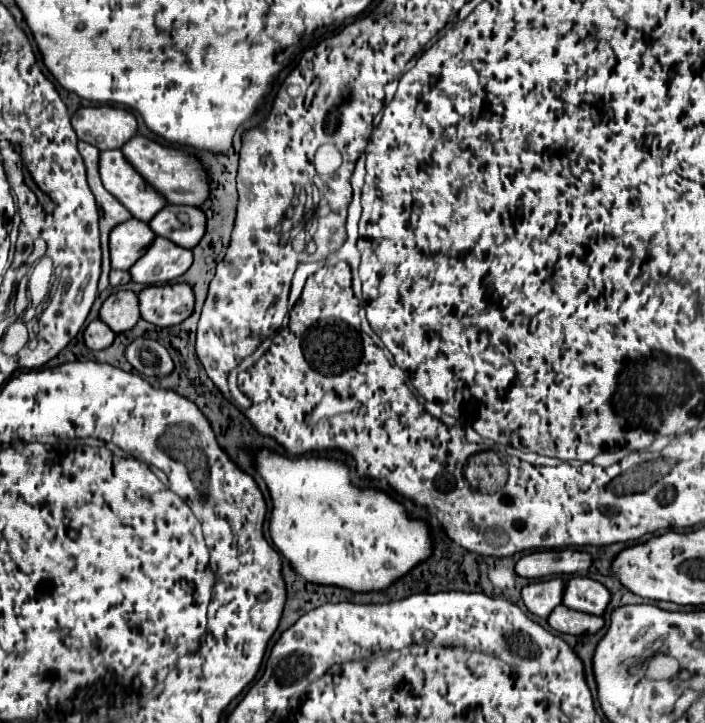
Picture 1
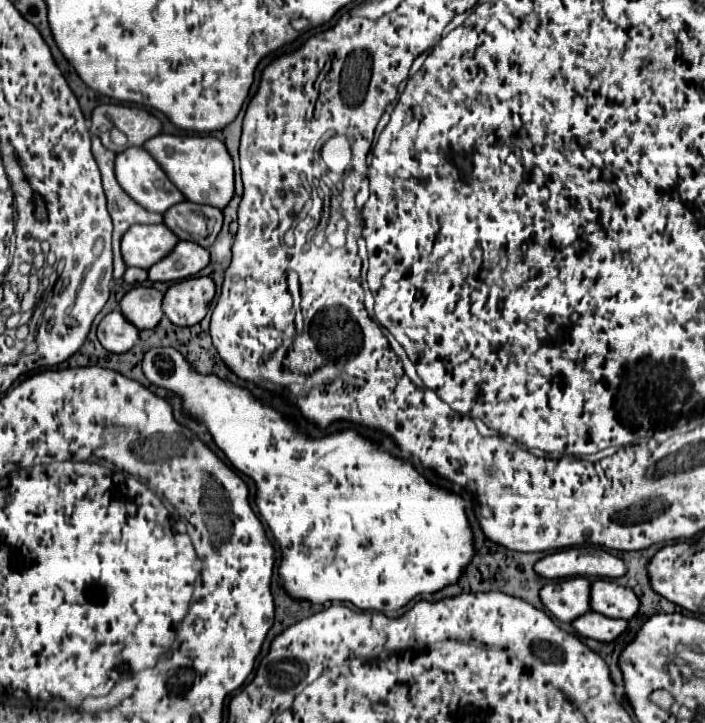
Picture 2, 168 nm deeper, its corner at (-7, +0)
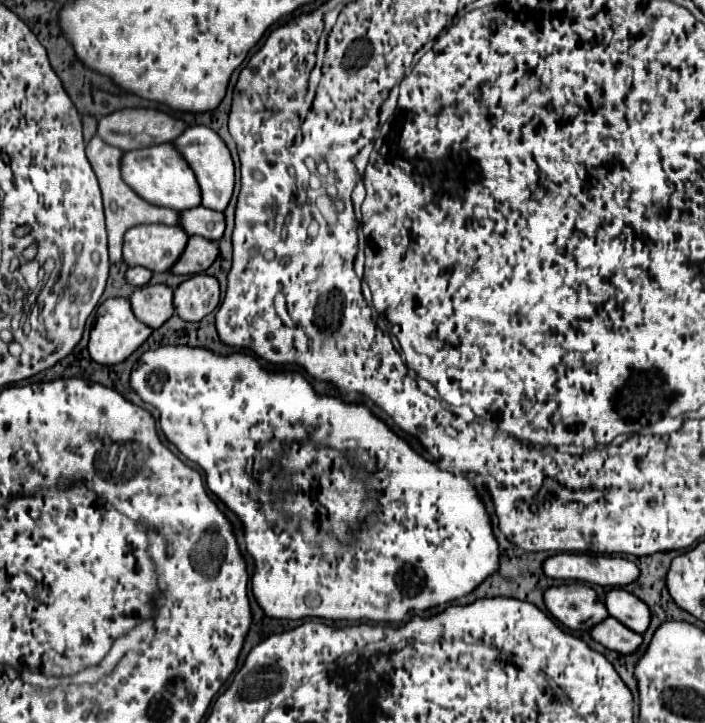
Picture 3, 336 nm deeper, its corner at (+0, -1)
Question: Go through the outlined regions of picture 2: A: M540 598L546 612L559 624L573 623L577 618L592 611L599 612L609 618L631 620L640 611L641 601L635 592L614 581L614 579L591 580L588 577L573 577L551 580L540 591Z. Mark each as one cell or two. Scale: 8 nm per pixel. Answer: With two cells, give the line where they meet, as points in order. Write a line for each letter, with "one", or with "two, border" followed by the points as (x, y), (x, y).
A: two, border (592, 580), (589, 592), (589, 603), (592, 610)

